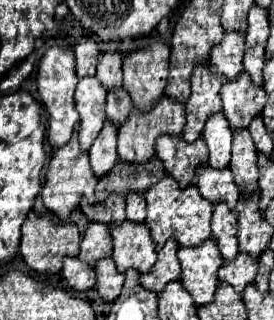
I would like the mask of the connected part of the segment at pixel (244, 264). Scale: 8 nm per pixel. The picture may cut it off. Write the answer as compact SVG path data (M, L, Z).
M237 254L233 262L225 262L219 268L219 280L233 286L239 294L243 294L245 286L255 284L257 276L257 260L247 258L247 254Z

